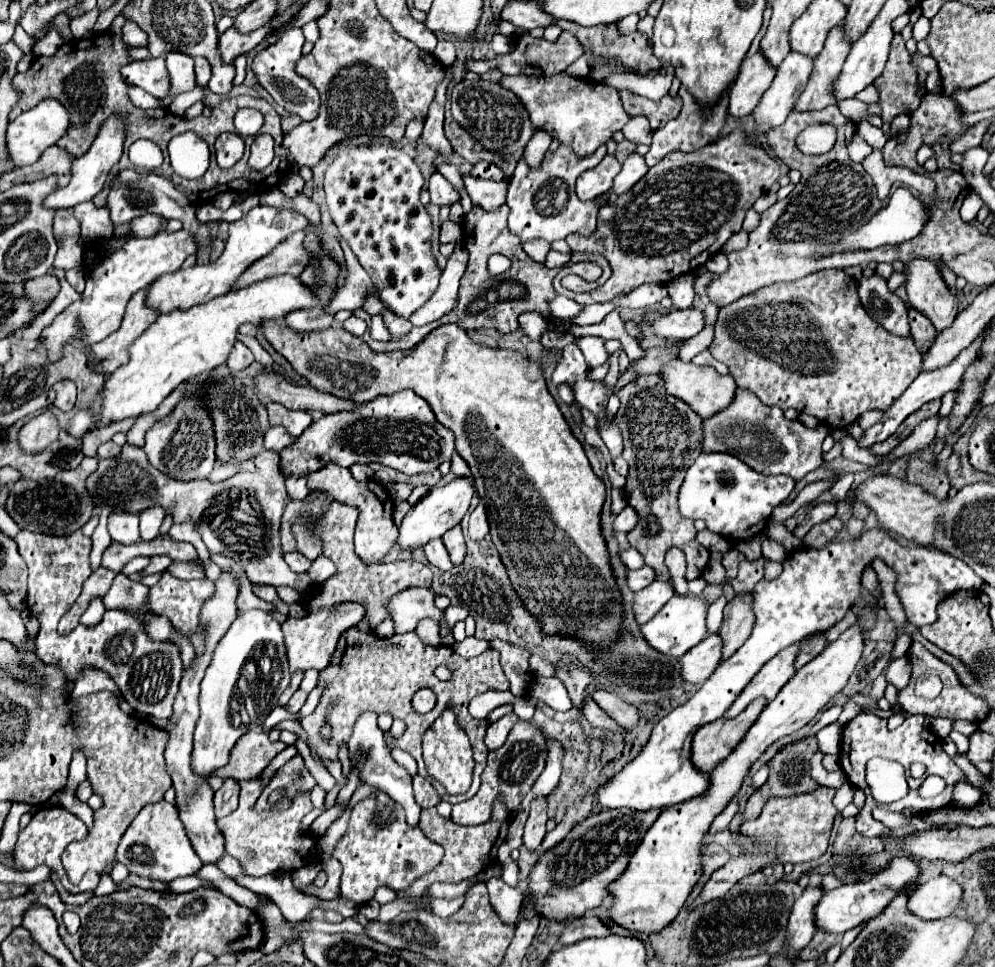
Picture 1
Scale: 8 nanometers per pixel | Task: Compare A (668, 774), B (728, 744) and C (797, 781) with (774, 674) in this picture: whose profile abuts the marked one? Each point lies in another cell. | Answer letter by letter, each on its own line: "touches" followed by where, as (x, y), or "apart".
A: touches (761, 668)
B: touches (747, 706)
C: apart

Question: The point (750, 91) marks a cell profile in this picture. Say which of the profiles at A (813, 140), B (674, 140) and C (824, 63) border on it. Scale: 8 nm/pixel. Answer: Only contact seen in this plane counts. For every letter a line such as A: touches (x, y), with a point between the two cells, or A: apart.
A: apart
B: touches (728, 104)
C: apart

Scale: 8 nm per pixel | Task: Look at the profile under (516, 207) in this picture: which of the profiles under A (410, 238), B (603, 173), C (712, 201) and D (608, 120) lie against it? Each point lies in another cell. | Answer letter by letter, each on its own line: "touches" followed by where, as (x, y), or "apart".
A: apart
B: touches (579, 175)
C: touches (590, 235)
D: touches (581, 157)

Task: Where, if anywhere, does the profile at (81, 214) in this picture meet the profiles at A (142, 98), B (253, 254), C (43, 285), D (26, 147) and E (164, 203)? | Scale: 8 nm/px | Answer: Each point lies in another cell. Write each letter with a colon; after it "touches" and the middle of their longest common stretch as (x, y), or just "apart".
A: apart
B: apart
C: apart
D: apart
E: touches (110, 215)

